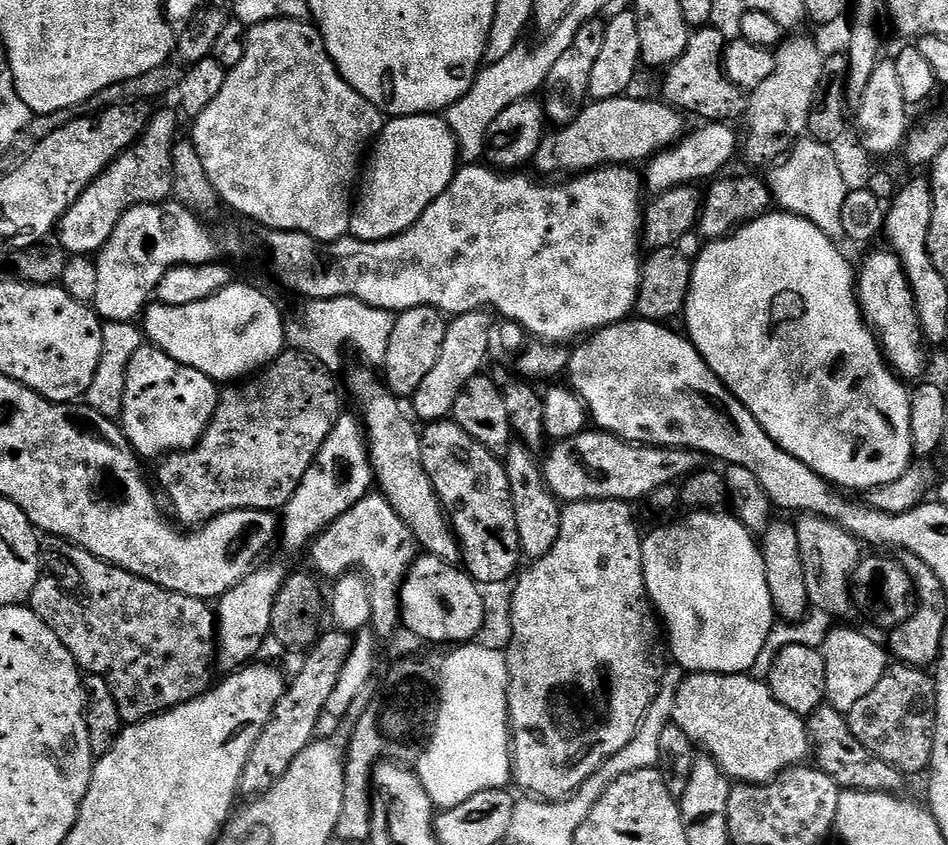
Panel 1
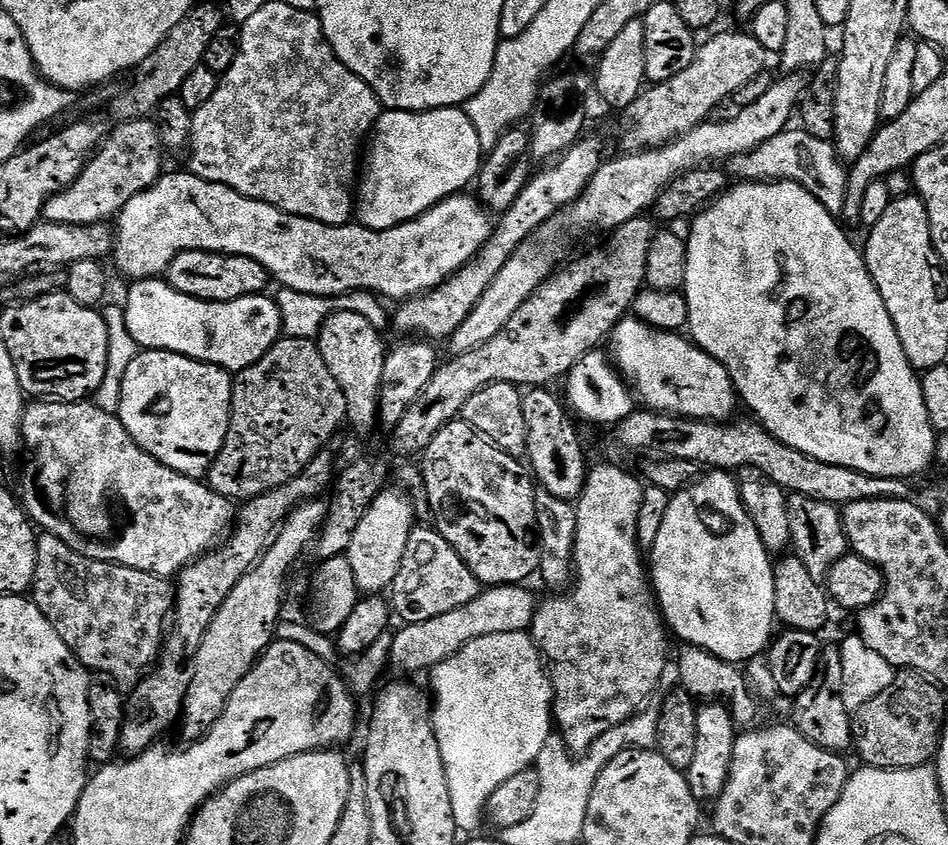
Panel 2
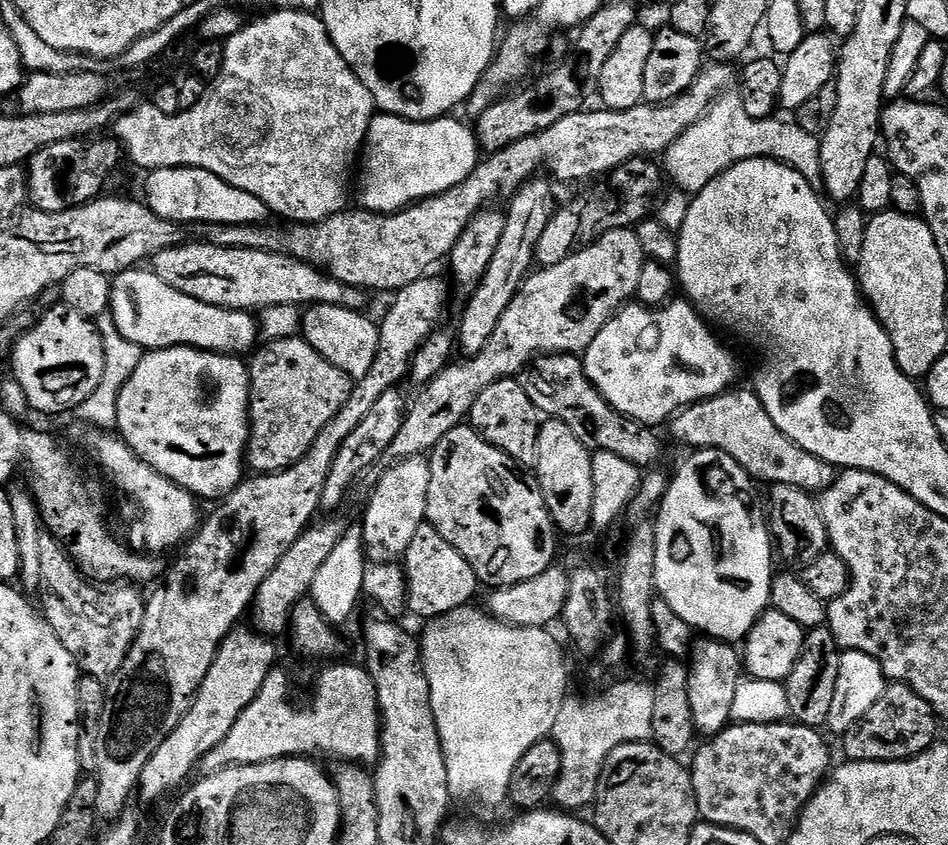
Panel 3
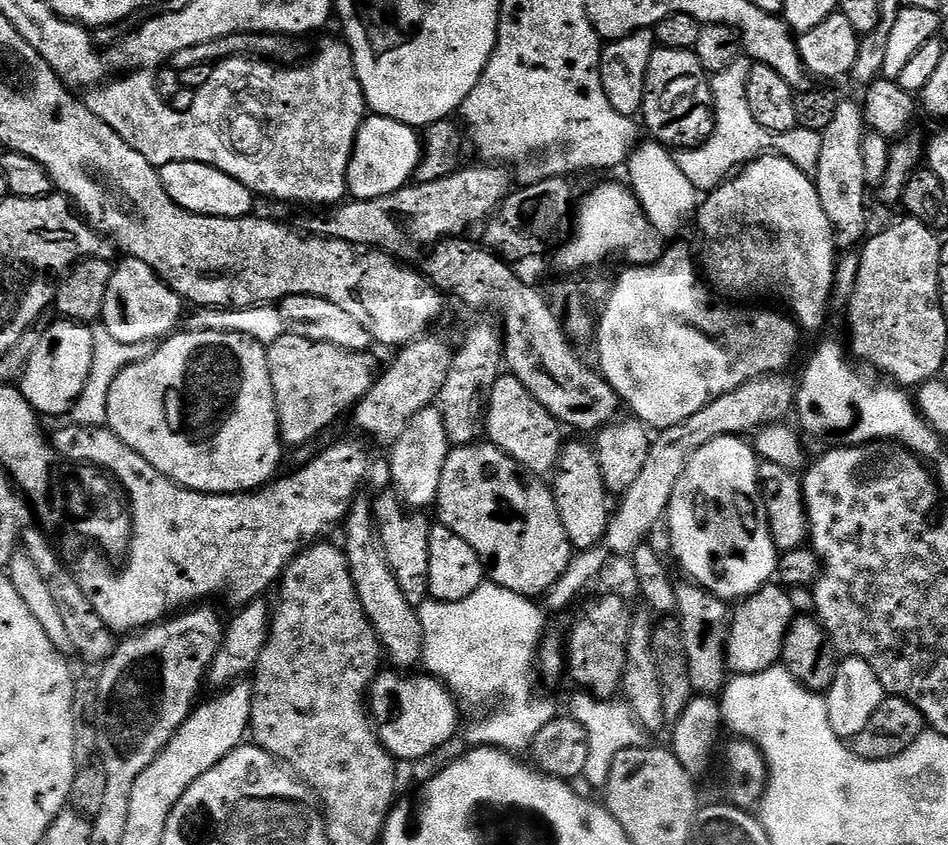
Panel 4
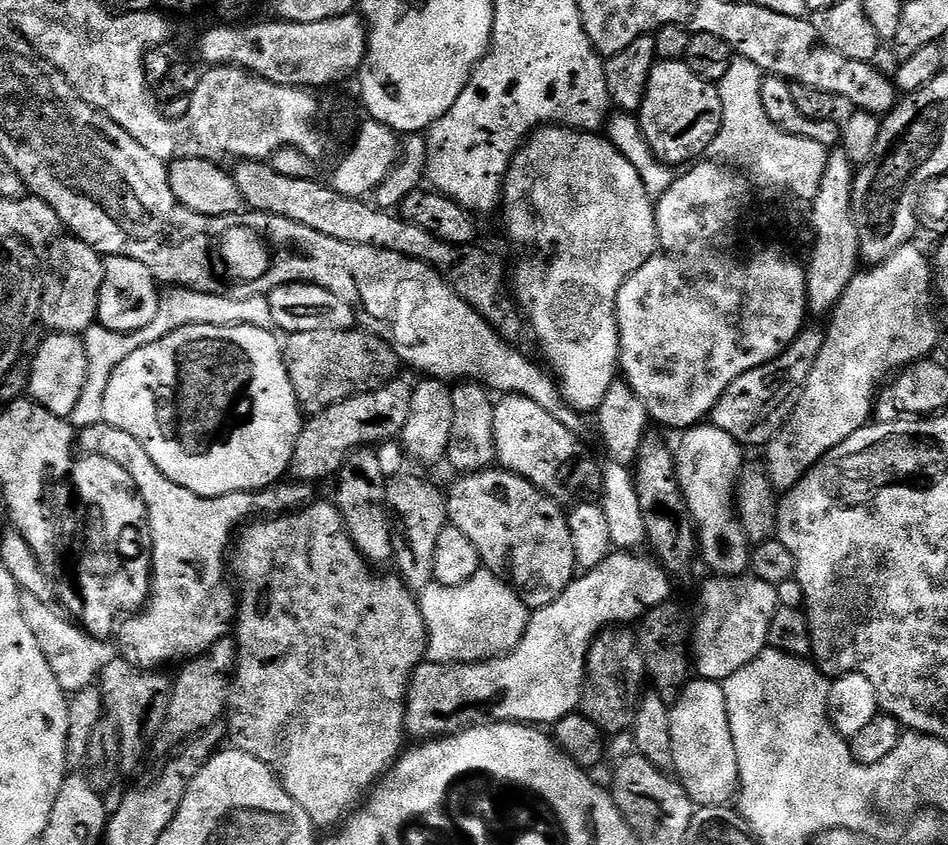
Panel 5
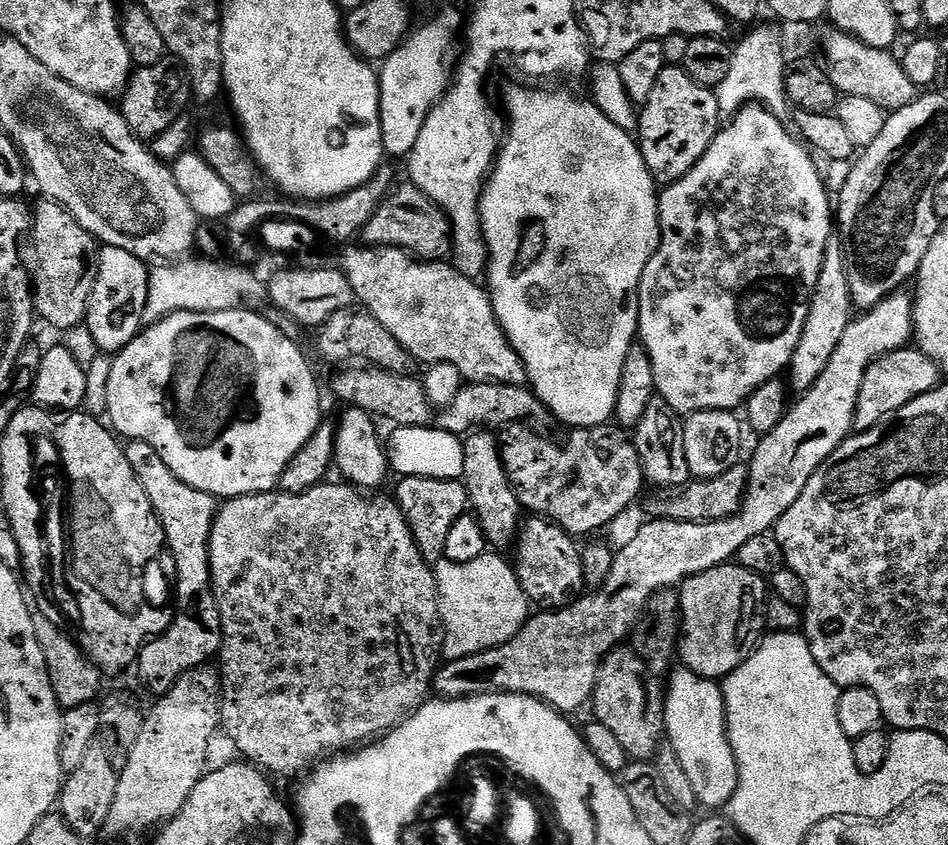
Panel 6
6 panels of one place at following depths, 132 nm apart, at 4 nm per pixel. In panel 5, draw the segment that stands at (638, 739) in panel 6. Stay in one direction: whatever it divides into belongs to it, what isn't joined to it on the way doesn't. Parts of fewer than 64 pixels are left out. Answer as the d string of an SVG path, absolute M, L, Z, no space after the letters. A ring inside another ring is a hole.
M628 626L604 629L590 646L588 679L584 681L583 715L588 716L590 722L598 725L605 734L627 733L636 717L640 697L645 691L646 669L637 633Z

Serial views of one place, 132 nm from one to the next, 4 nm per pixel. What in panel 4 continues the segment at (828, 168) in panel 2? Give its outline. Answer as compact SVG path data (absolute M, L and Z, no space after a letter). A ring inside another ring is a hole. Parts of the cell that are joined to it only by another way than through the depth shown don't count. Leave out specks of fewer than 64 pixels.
M741 55L726 70L715 73L711 77L712 110L716 113L716 128L701 148L680 150L675 159L682 173L690 178L690 182L700 194L707 194L719 184L729 179L741 166L765 155L784 156L798 170L812 174L818 166L820 153L820 133L806 130L799 126L790 132L768 132L758 122L754 122L754 114L750 114L750 102L746 102L746 78L750 78L753 61Z

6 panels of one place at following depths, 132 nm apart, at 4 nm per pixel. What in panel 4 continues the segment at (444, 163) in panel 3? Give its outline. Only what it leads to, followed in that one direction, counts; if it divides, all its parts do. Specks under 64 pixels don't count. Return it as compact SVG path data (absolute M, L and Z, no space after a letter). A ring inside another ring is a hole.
M368 114L356 135L348 167L348 190L355 199L382 198L405 187L415 177L422 140L417 129L394 118Z

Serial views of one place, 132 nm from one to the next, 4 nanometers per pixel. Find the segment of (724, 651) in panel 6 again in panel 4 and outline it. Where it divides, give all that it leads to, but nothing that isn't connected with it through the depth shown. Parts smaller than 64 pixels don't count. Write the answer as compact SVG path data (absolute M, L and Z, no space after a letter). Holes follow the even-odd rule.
M769 582L758 589L753 596L739 601L730 616L728 626L729 673L737 676L758 674L781 663L780 655L786 638L786 630L790 630L790 622L798 613L790 604L787 591L779 583Z

